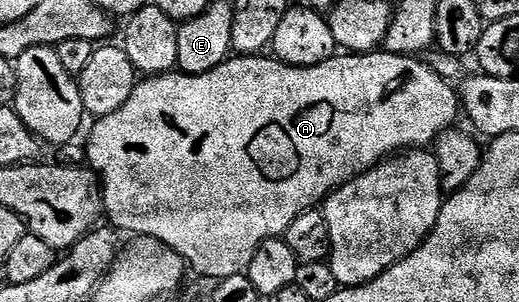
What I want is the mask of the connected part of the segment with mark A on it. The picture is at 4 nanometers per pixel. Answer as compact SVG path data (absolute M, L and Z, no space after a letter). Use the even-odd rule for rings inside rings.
M384 50L338 54L313 68L293 68L290 64L282 64L280 60L265 54L237 54L207 74L188 76L186 72L172 70L164 75L150 75L142 79L119 110L100 117L94 123L97 125L89 132L87 164L101 181L103 212L107 220L109 216L108 223L114 229L122 233L134 232L132 235L137 238L158 240L182 256L192 271L194 268L210 282L218 282L231 275L244 273L262 242L284 237L287 226L291 226L299 214L316 209L328 198L330 192L342 188L347 182L402 150L428 149L440 132L458 123L457 112L459 116L458 89L450 81L439 78L439 74L435 74L435 70L426 66L416 55L397 55Z

